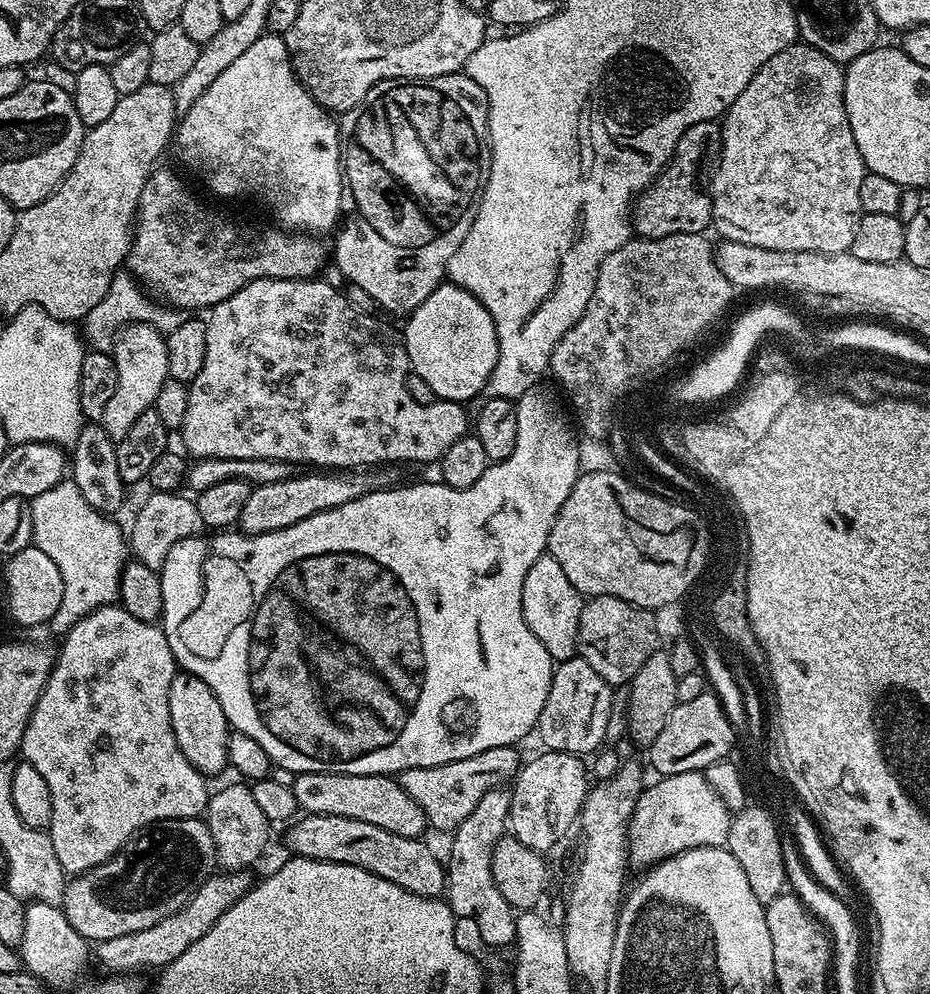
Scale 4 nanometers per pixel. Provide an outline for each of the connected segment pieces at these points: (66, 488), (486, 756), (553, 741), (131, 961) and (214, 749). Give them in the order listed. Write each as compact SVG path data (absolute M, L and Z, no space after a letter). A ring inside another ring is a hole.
M64 479L61 484L46 490L46 494L38 494L30 501L32 509L32 538L34 546L47 554L54 566L58 566L58 574L62 574L62 606L52 615L50 628L57 634L63 634L75 626L86 614L99 608L106 608L117 603L120 594L120 575L124 573L124 566L130 556L130 544L126 539L126 532L115 524L111 515L94 510L86 498L78 490L78 486L71 479Z
M515 747L482 750L482 754L474 754L470 758L462 758L458 762L446 762L429 768L411 768L399 773L398 779L402 790L418 802L429 825L434 829L441 828L445 834L451 833L478 806L482 794L507 785L522 767L522 756L516 753Z
M579 658L559 661L552 674L550 694L546 694L546 706L542 706L540 721L535 726L543 747L550 752L595 753L603 745L600 743L612 720L612 692L613 685L597 674L590 662Z
M251 871L225 872L214 874L182 906L182 910L174 910L170 918L162 918L162 922L154 922L154 926L146 930L138 930L138 934L122 934L122 938L110 938L109 940L99 941L94 948L94 960L97 960L108 974L140 974L143 968L153 968L159 970L164 965L174 962L178 954L185 950L190 950L238 898L242 898L250 891L254 883L254 876Z
M183 670L177 671L175 678L170 682L170 722L174 726L174 738L178 742L182 754L186 754L190 763L198 771L203 772L205 777L213 778L212 776L218 775L223 768L229 767L228 733L230 725L214 690L210 690L210 686L206 682L202 682L202 678Z

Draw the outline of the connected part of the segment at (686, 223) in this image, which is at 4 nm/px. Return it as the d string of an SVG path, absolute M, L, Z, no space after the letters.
M703 120L690 126L690 130L678 138L678 146L667 166L649 188L636 197L632 206L635 235L649 240L666 238L670 234L707 233L712 222L710 181L719 159L720 124L714 120Z

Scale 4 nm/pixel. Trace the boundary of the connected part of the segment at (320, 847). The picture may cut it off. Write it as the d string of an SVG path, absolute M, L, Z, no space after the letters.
M304 814L293 819L284 830L284 844L292 856L358 866L419 896L440 898L445 895L445 865L441 857L439 860L423 844L423 839L414 836L402 838L402 834L390 834L390 830L382 830L382 826L358 822L358 818L346 818L338 814Z

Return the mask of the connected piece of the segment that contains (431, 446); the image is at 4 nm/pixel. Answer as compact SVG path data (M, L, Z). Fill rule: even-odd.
M270 278L269 280L255 280L246 286L242 286L242 290L238 290L234 294L230 294L230 298L226 298L221 304L216 305L211 309L210 315L207 317L206 323L206 362L202 362L202 370L198 370L198 378L194 378L191 384L188 385L188 401L186 402L186 418L182 422L182 426L178 429L178 436L184 439L183 451L189 457L196 460L205 460L206 458L274 458L275 460L284 460L286 463L299 466L299 464L308 464L304 466L315 466L320 470L360 470L365 466L380 466L376 464L396 464L399 460L409 460L412 464L432 464L435 465L446 454L446 450L458 442L458 438L469 435L470 432L470 412L468 412L463 403L455 400L441 400L437 398L430 405L422 405L414 402L409 391L406 388L407 376L410 373L410 365L408 355L406 354L406 346L404 345L403 335L399 331L396 332L388 324L383 324L382 321L376 320L377 317L370 313L362 313L361 310L356 310L353 305L347 300L345 293L340 288L336 289L334 285L327 284L324 278L313 278L311 280L279 280L278 278Z

